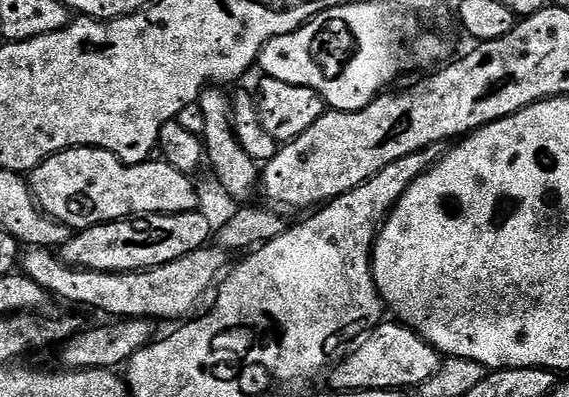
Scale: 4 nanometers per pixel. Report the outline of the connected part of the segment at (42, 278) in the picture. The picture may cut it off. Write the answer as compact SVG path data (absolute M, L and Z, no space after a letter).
M30 248L21 255L20 270L39 288L46 291L47 295L54 297L55 294L66 302L87 306L88 309L99 310L102 314L111 314L109 317L114 320L124 318L151 320L178 318L177 320L182 320L195 313L194 305L197 304L198 297L210 285L213 287L223 277L228 266L226 258L228 254L225 250L203 248L196 252L188 252L188 256L180 256L180 260L172 260L168 264L151 270L133 270L123 274L113 274L112 272L79 270L76 266L66 265L53 249Z

